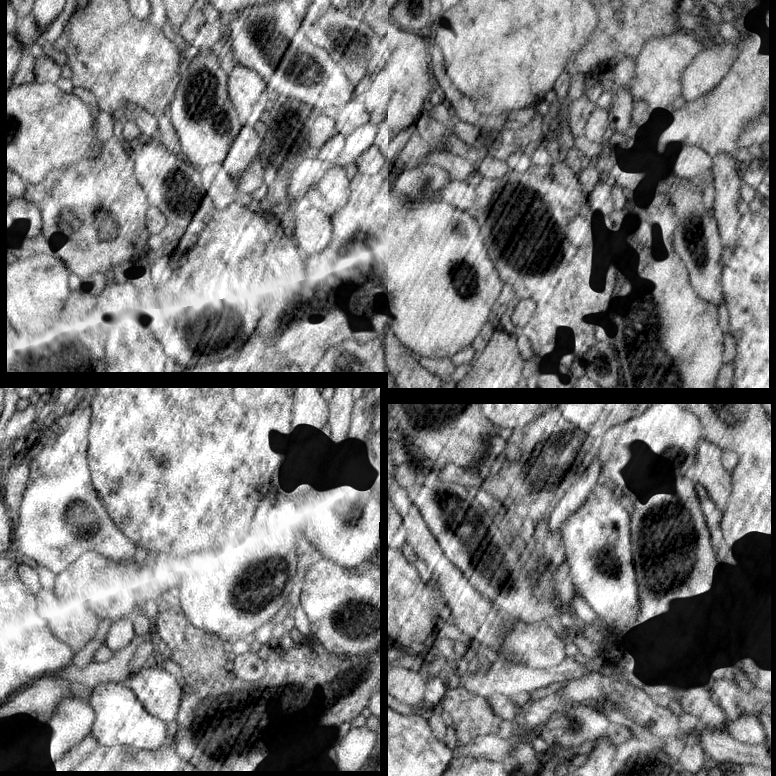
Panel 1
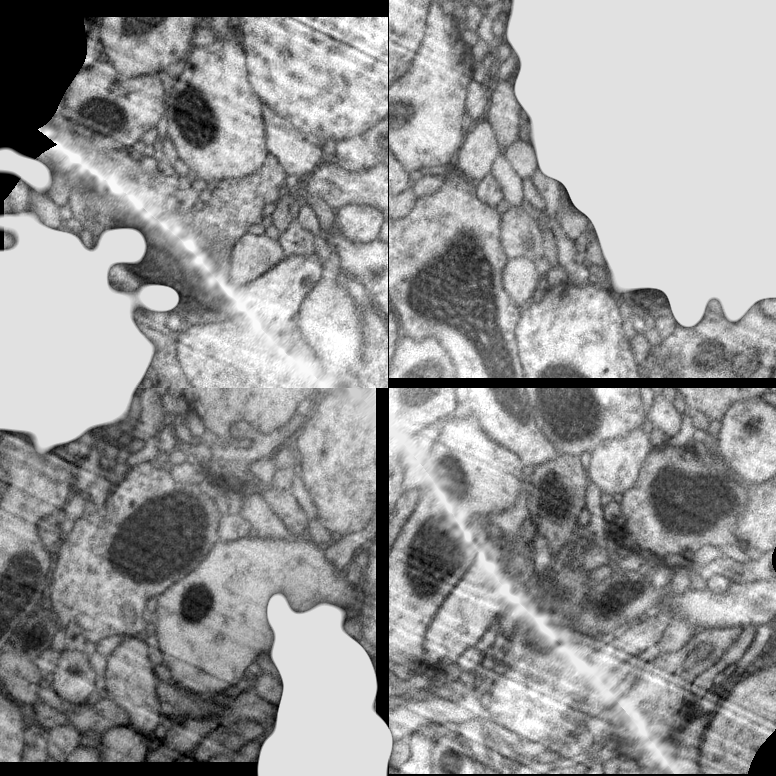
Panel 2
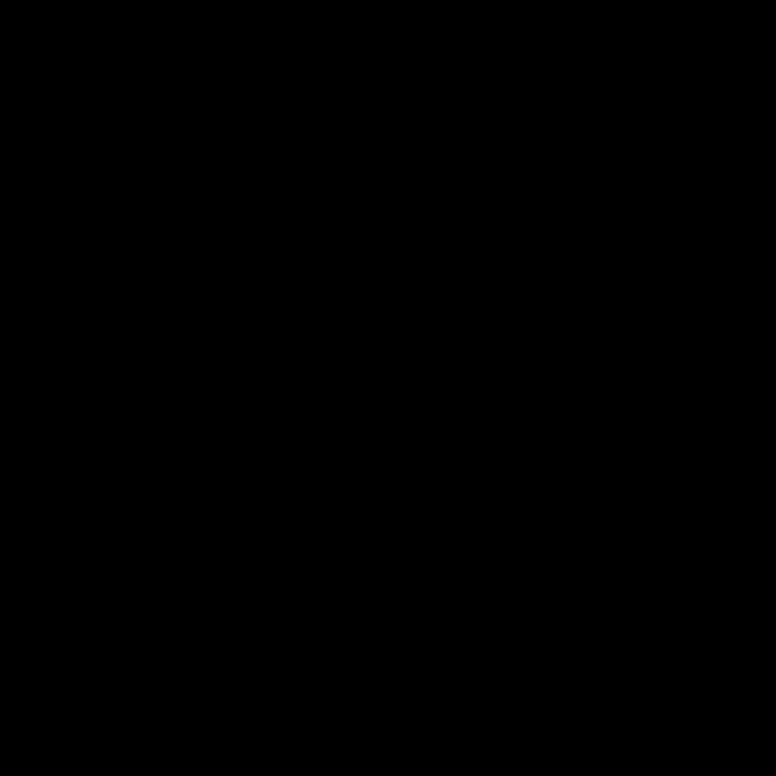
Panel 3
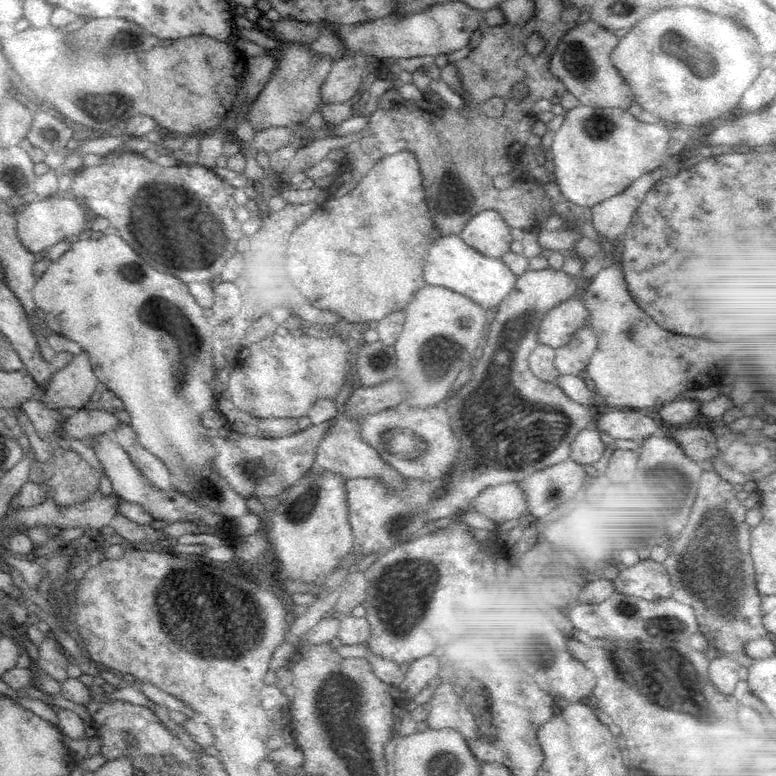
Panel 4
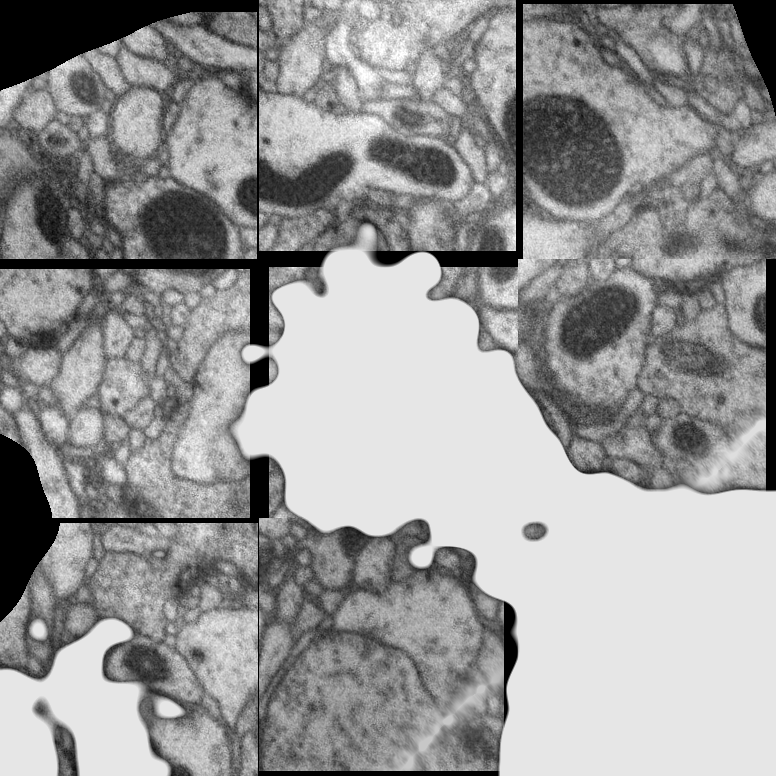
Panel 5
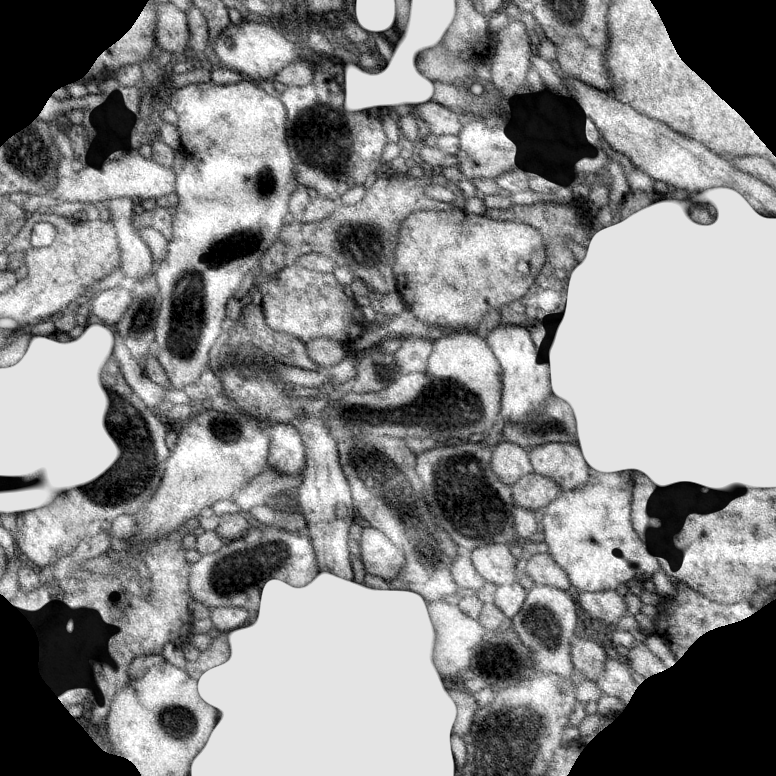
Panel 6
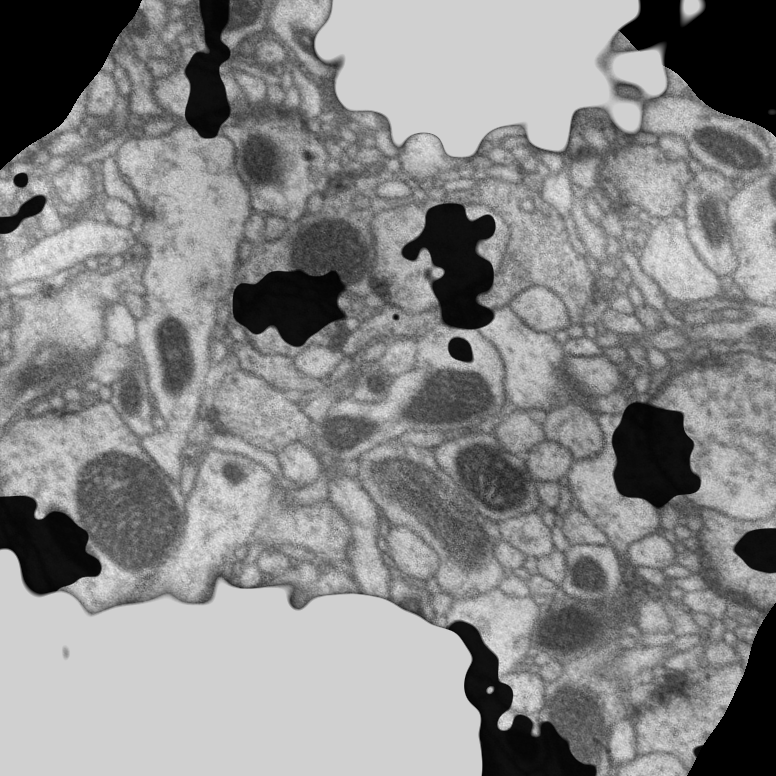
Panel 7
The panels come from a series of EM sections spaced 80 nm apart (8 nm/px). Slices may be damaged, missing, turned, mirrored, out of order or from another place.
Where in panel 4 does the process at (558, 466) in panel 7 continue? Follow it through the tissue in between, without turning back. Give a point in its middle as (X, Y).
(570, 360)

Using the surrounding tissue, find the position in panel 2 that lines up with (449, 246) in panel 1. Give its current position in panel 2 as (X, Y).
(220, 577)

